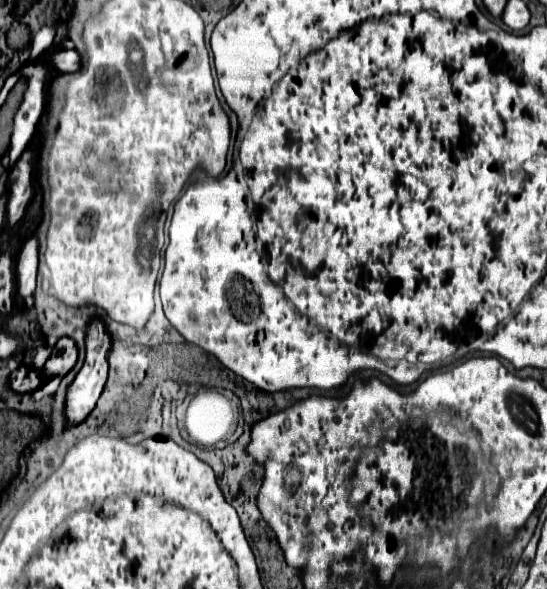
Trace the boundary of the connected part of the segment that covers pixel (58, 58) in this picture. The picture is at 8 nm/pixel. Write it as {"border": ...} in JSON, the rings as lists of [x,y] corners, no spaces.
{"border":[[[72,49],[72,51],[56,51],[48,57],[48,61],[52,63],[54,69],[62,71],[62,73],[74,73],[76,69],[80,69],[80,55]]]}

